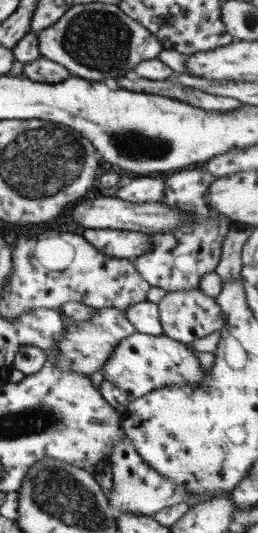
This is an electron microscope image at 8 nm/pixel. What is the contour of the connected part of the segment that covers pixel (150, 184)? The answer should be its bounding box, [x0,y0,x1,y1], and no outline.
[114,175,163,203]

